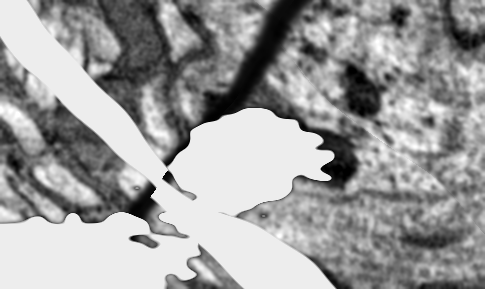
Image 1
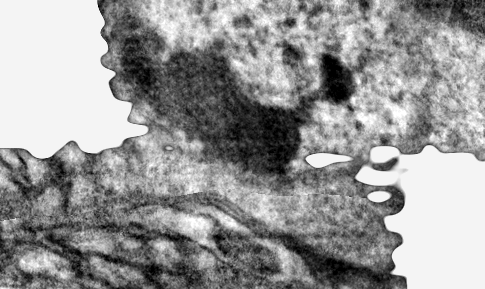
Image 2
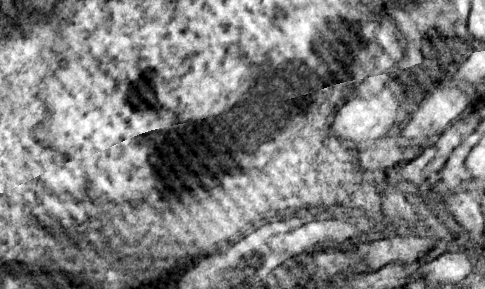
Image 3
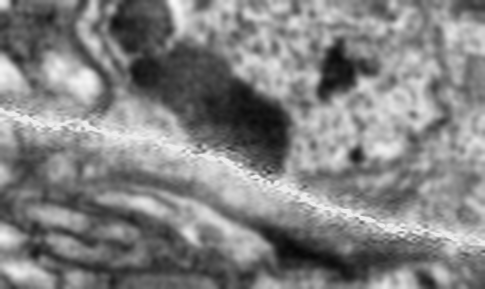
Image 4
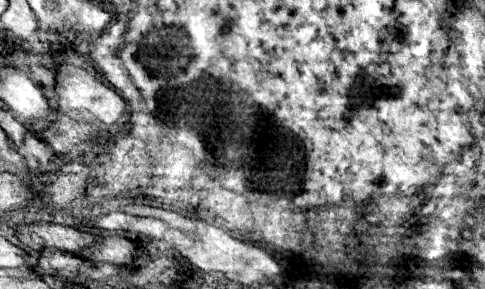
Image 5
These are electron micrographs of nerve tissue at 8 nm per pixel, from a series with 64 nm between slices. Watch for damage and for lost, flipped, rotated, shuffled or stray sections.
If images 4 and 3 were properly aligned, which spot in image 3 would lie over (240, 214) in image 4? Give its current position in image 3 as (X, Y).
(220, 242)

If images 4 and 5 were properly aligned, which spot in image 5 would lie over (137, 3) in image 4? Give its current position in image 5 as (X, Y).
(160, 30)

